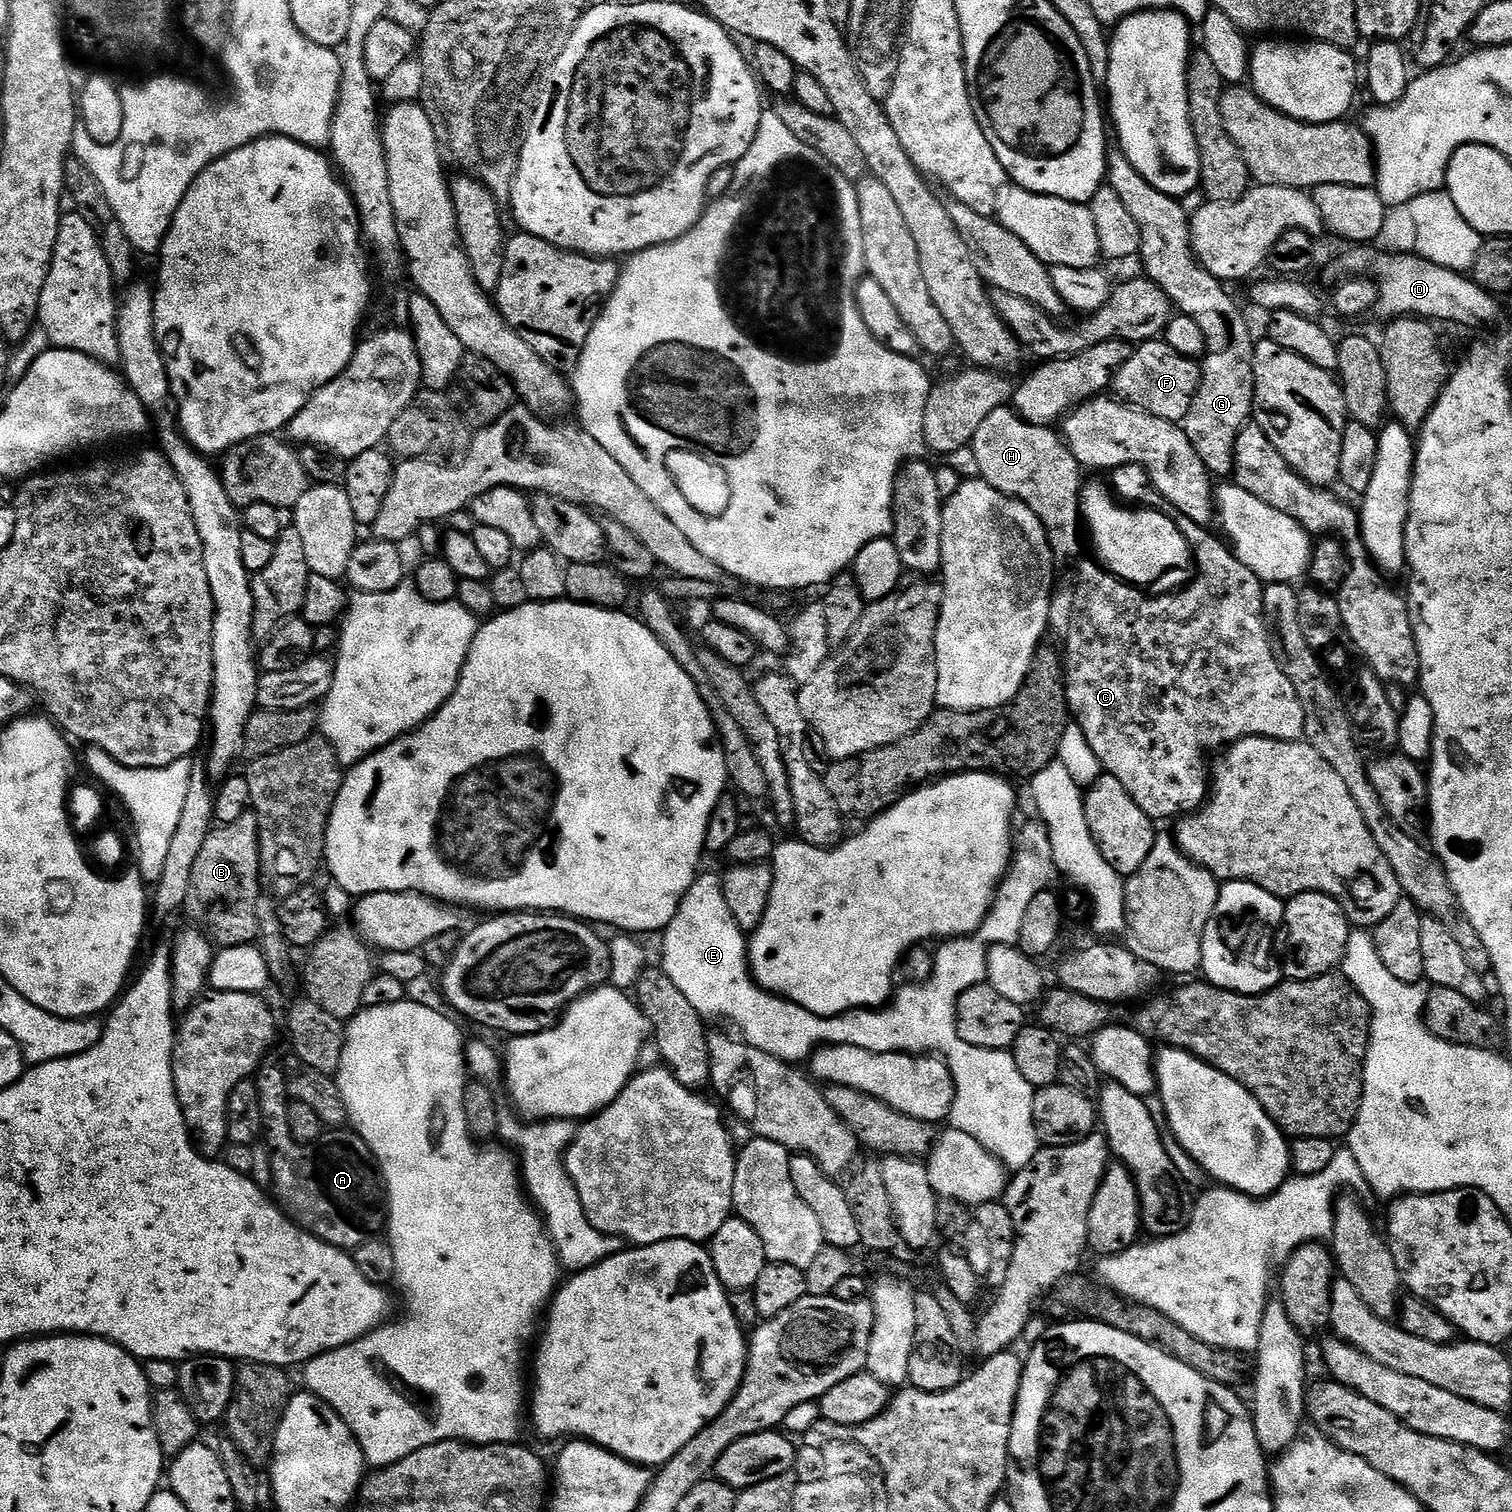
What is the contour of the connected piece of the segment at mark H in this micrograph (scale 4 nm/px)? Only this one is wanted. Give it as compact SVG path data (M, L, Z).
M1002 406L978 426L978 434L974 434L970 445L970 453L976 459L979 479L984 480L1003 496L1020 500L1036 515L1043 525L1044 534L1048 539L1048 551L1053 557L1076 556L1080 552L1080 536L1082 540L1082 517L1080 514L1080 493L1082 491L1082 469L1074 458L1072 451L1059 435L1052 433L1048 426L1034 426L1020 417L1015 410Z

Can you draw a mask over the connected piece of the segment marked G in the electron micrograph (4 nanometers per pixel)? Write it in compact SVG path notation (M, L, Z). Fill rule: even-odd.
M1127 162L1112 172L1110 186L1120 194L1126 210L1140 227L1139 259L1144 259L1143 275L1172 299L1173 305L1202 330L1207 355L1200 369L1200 385L1194 402L1182 421L1190 446L1208 467L1213 477L1233 475L1234 446L1238 434L1254 412L1256 383L1252 380L1252 362L1256 357L1256 340L1244 321L1244 312L1232 301L1225 285L1200 267L1192 251L1190 220L1184 217L1179 199L1155 190Z

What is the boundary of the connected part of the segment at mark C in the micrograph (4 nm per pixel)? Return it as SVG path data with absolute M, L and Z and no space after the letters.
M1189 523L1187 527L1183 529L1183 533L1188 543L1194 546L1195 563L1198 568L1200 564L1201 570L1216 584L1192 584L1189 588L1174 593L1173 596L1152 596L1149 600L1144 600L1143 594L1140 593L1143 591L1139 587L1117 580L1099 563L1084 564L1080 568L1080 581L1076 584L1076 593L1072 596L1072 612L1076 617L1068 628L1066 691L1071 719L1080 727L1082 734L1086 734L1086 742L1090 742L1090 750L1094 750L1101 769L1107 775L1118 778L1118 782L1122 782L1130 798L1134 798L1138 807L1156 822L1183 818L1195 812L1208 799L1210 760L1204 757L1207 752L1219 753L1225 746L1251 736L1261 736L1271 740L1300 740L1304 736L1304 711L1300 699L1274 651L1270 628L1264 619L1264 584L1251 571L1242 567L1226 548L1224 550L1208 533L1209 529L1205 525Z

